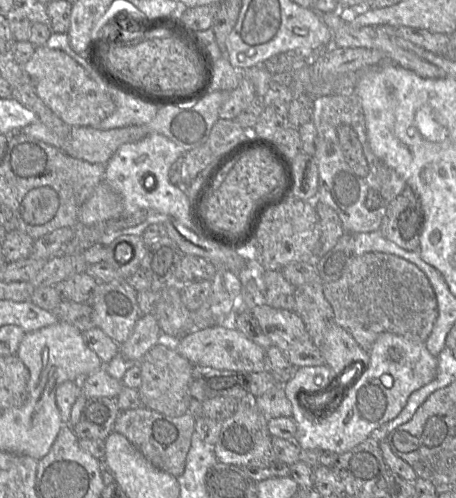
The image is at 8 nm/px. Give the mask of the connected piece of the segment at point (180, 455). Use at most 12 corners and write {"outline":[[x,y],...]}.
{"outline":[[140,406],[114,424],[158,470],[185,470],[196,418]]}

